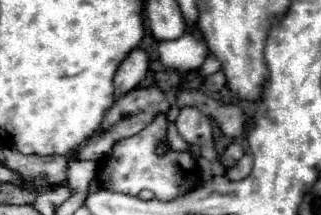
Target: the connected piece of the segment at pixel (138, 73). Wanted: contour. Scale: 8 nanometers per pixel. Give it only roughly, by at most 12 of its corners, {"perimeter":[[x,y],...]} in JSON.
{"perimeter":[[133,50],[115,72],[115,96],[121,98],[145,78],[149,58]]}

